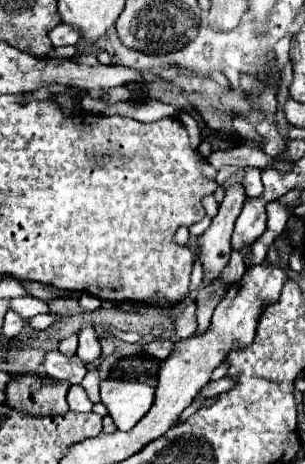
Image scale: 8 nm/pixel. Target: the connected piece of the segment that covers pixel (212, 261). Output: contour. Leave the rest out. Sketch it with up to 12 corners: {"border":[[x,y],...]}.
{"border":[[243,184],[225,190],[209,230],[199,236],[205,278],[221,276],[245,202]]}

